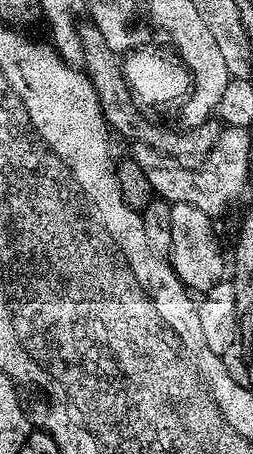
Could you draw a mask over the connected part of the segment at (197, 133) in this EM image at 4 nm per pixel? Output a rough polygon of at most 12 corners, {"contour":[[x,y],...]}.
{"contour":[[82,23],[81,62],[108,127],[199,167],[223,132],[211,117],[175,136],[145,121],[122,59]]}

